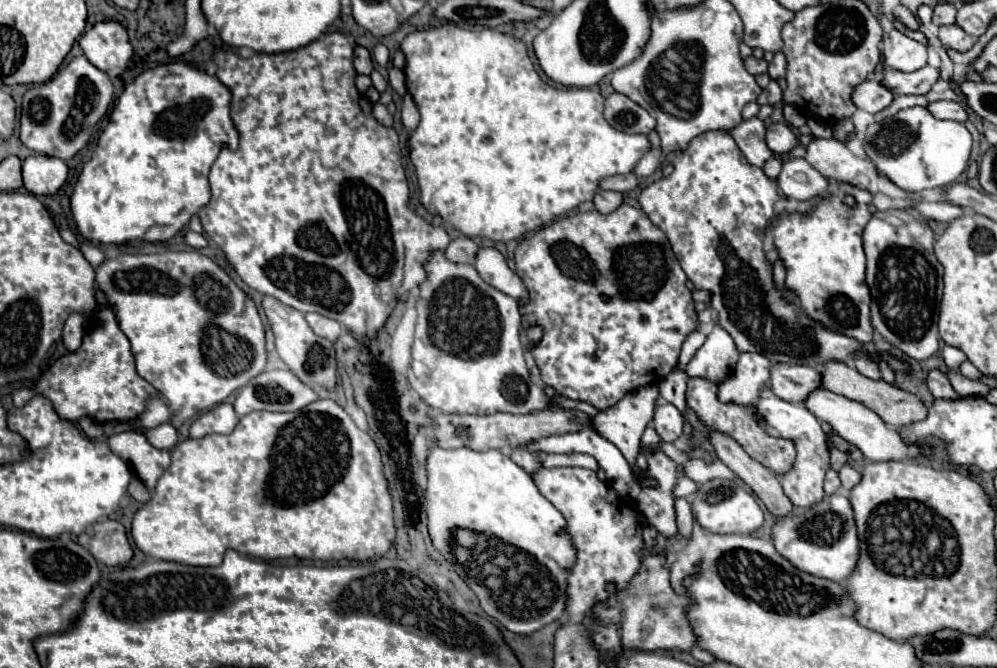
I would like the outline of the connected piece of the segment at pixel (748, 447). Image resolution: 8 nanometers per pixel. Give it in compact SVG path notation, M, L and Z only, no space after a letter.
M690 378L688 390L686 390L686 406L696 412L700 422L710 432L722 432L722 434L734 438L746 450L746 454L750 454L750 458L764 464L776 476L784 476L786 472L790 472L794 466L794 456L796 456L794 440L770 434L766 420L762 418L756 404L742 406L742 404L734 404L734 402L726 402L726 404L720 402L718 400L718 386L720 386L720 382L710 382L706 378Z

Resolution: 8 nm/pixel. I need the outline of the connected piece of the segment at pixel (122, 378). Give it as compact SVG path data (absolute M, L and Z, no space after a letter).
M102 306L96 312L96 324L84 332L78 350L60 356L32 388L22 388L14 392L14 406L22 408L34 396L42 394L48 398L62 420L78 422L88 416L98 424L106 422L128 422L142 414L151 396L159 392L146 380L138 376L130 340L122 332L116 314L110 306Z

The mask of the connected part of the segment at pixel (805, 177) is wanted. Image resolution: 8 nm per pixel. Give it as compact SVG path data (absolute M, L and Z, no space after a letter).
M804 158L790 160L782 166L778 184L788 198L812 200L824 198L828 194L828 180L814 170Z

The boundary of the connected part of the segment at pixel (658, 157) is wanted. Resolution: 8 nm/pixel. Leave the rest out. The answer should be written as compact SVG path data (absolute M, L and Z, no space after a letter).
M652 148L652 150L648 150L648 152L642 156L642 160L634 166L634 174L636 174L638 178L646 178L646 176L650 176L650 174L662 164L662 160L664 160L664 156L662 156L660 148Z

